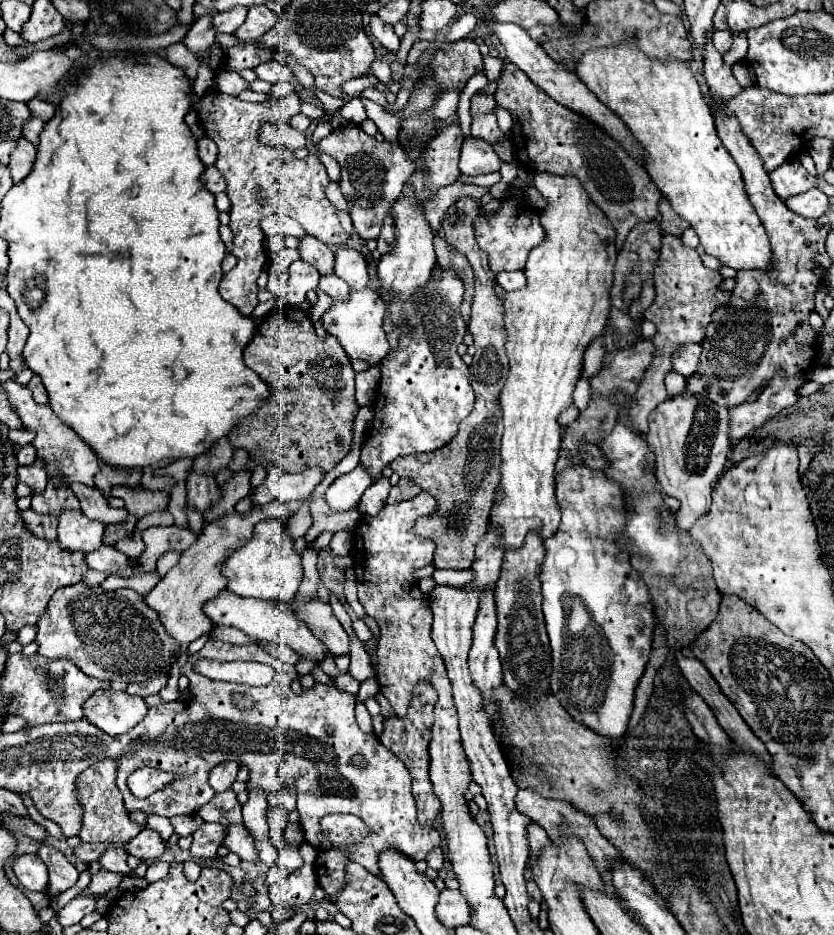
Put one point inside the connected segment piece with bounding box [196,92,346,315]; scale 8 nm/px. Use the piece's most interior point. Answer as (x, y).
(260, 180)

